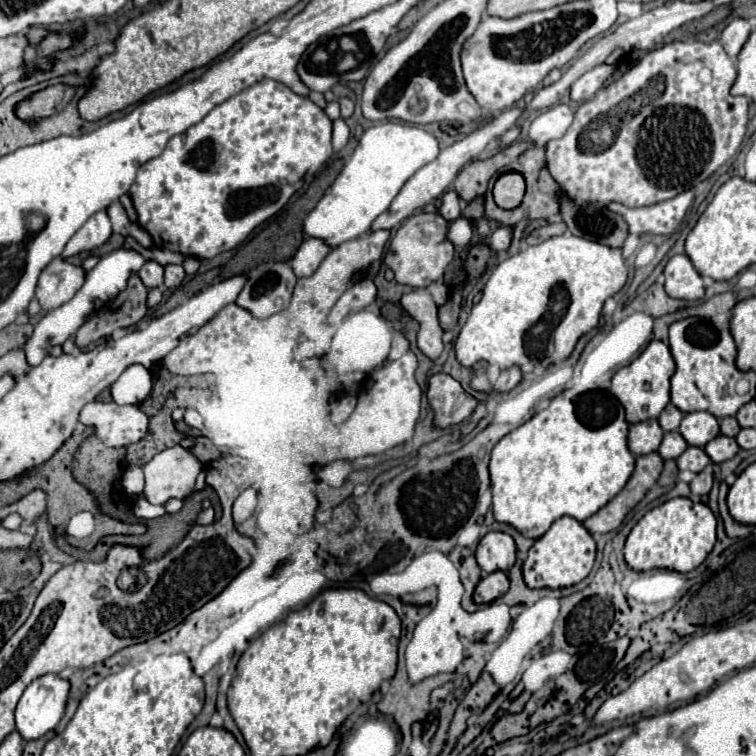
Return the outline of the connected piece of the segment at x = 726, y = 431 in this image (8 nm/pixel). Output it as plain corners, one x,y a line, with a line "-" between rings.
723,417
723,419
721,419
721,433
723,433
723,435
735,437
739,431
741,431
741,427
739,427
739,423
737,423
735,417

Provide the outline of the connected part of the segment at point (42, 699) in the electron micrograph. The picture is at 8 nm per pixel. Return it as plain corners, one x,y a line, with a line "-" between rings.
55,673
37,677
25,689
15,709
15,729
25,741
43,737
61,721
69,699
69,689
69,681

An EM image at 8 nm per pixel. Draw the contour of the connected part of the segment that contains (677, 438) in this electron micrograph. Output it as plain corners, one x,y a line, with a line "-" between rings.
671,431
671,433
665,433
659,447
659,455
663,459
677,459
685,449
687,449
687,441
683,439
683,435
679,431

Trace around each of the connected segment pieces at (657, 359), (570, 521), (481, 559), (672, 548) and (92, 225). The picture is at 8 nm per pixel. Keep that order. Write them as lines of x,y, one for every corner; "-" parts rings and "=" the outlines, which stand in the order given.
651,341
635,361
631,361
627,367
621,367
615,373
609,391
623,405
629,423
639,423
639,421
659,417
659,413
669,403
669,381
673,373
675,373
675,361
671,349
663,341
=
561,517
529,549
529,557
523,563
523,577
529,587
561,589
561,587
571,587
571,585
583,581
591,573
593,563
595,563
593,535
577,519
=
489,531
477,545
477,563
483,573
509,571
517,559
517,547
511,535
503,531
=
675,497
651,509
629,533
625,543
625,561
635,571
673,569
687,573
697,569
711,553
717,541
717,519
705,503
693,503
687,497
=
105,211
95,213
93,217
87,219
87,223
69,239
65,245
63,257
71,257
79,251
89,251
99,245
103,245
111,237
111,223

